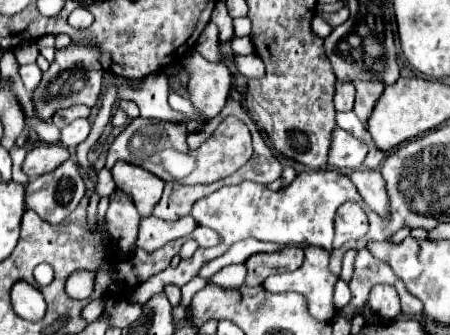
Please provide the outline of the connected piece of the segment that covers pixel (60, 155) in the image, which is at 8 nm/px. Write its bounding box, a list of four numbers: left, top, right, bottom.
[23,145,69,179]

